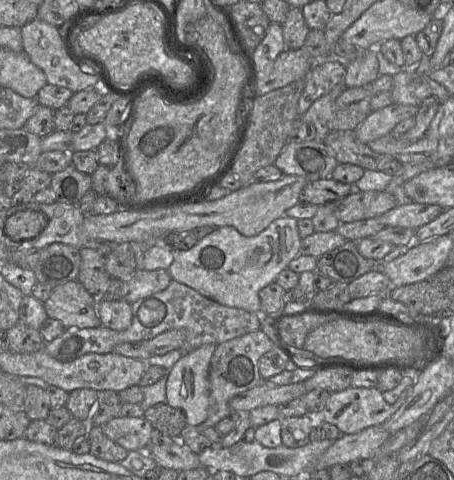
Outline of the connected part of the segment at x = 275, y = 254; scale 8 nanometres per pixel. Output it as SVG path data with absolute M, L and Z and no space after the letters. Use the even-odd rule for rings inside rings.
M285 215L271 222L258 235L251 237L243 236L231 226L217 227L189 250L172 251L174 260L167 271L172 280L194 289L210 300L225 306L261 314L260 290L275 282L278 274L286 269L289 263L299 255L300 241L297 220ZM256 249L260 249L258 262L255 265L248 265L247 255Z

